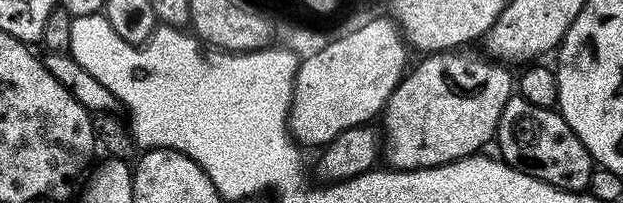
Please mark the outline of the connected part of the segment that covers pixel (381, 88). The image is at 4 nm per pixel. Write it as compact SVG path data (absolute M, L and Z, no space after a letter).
M374 16L368 25L347 31L339 39L328 40L321 51L300 62L295 74L288 119L292 138L300 146L317 147L316 149L326 147L343 131L372 122L371 119L374 116L376 118L384 110L388 98L403 79L409 65L409 62L407 63L409 49L402 32L392 18L385 17Z

